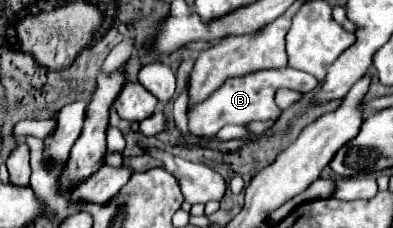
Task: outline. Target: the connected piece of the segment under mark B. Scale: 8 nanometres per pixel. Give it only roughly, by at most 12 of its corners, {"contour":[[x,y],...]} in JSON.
{"contour":[[292,67],[230,77],[188,107],[188,131],[278,119],[276,89],[318,81]]}

